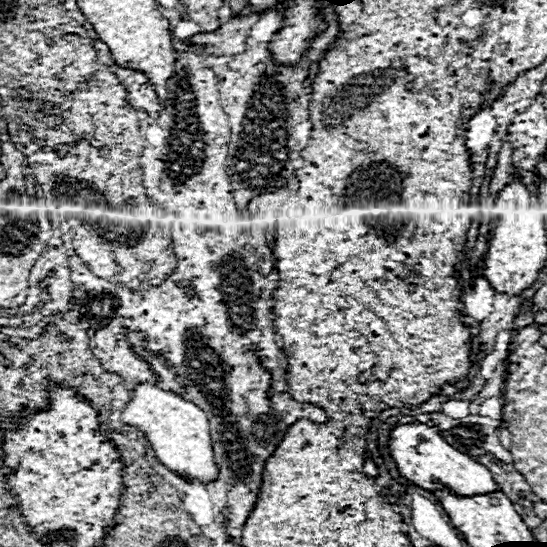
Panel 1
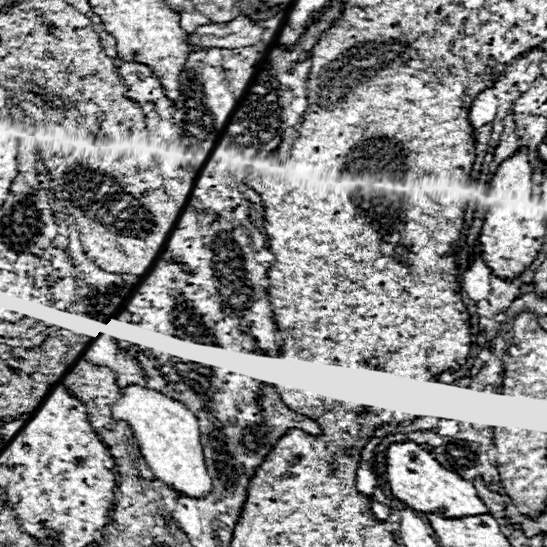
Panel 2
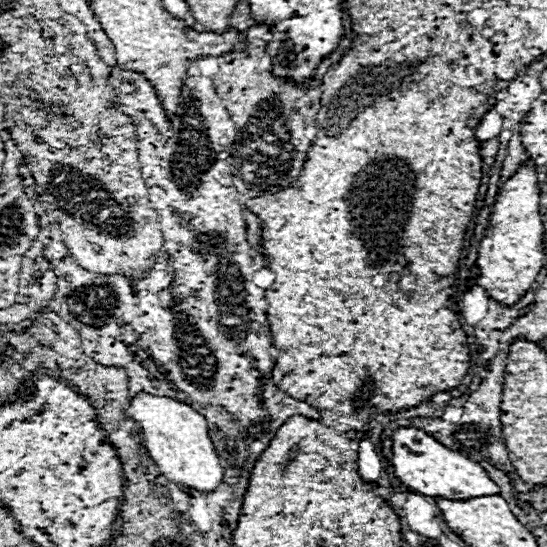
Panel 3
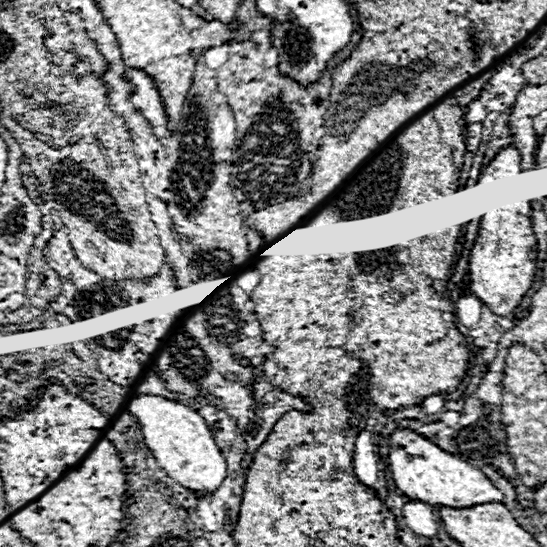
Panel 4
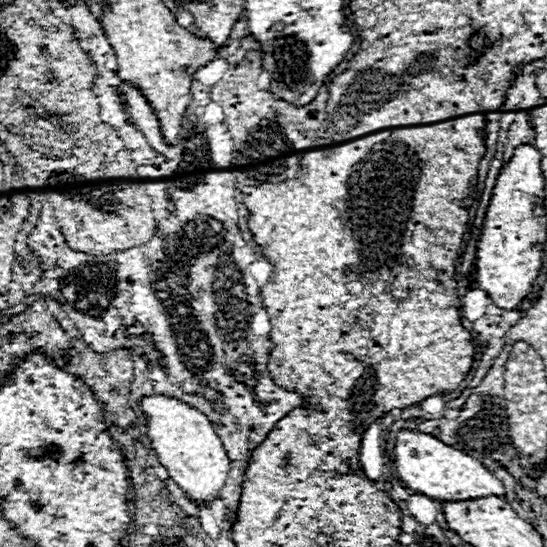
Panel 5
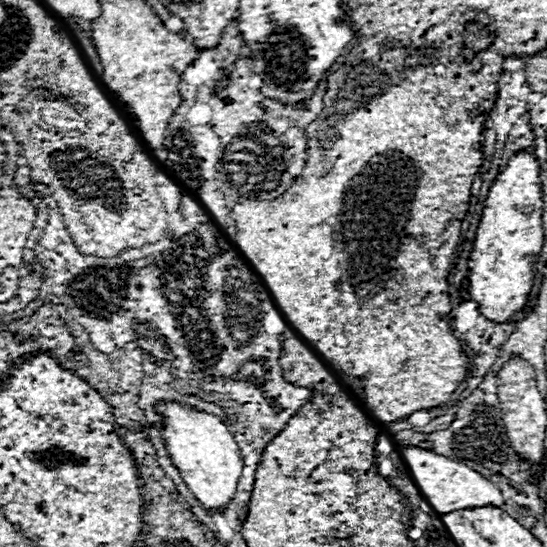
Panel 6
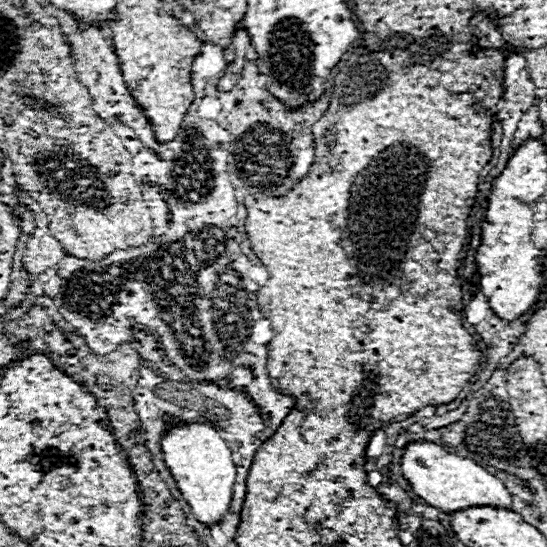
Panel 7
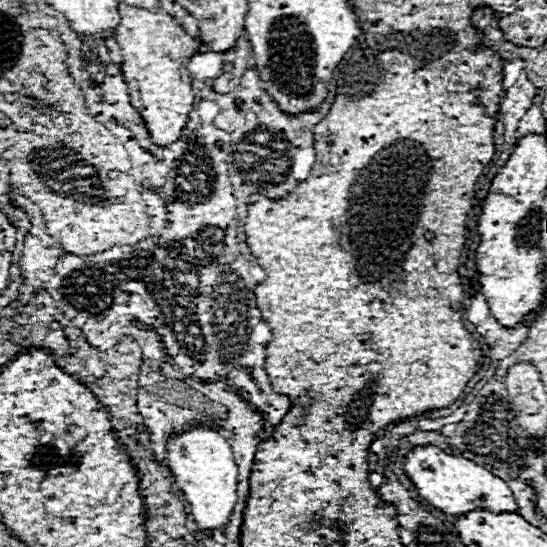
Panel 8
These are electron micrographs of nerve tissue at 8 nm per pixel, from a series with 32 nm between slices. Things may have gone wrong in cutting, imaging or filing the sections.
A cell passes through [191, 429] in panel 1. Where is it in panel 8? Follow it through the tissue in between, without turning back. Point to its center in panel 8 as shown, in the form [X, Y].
[203, 462]

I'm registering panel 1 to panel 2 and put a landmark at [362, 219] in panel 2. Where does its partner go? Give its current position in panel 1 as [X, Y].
[368, 237]

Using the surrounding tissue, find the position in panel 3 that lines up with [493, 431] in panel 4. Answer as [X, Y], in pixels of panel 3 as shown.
[494, 427]

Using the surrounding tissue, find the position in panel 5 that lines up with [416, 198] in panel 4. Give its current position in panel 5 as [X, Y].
[431, 210]

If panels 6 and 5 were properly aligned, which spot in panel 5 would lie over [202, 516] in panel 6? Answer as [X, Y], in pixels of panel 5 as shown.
[193, 516]

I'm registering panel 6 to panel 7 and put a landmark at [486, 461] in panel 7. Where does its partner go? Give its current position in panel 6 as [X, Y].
[480, 465]

